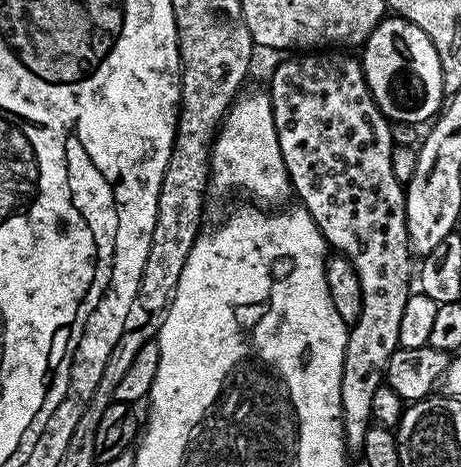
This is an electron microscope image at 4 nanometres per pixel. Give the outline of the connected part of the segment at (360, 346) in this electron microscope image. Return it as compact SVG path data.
M304 51L299 55L288 55L284 62L272 73L272 89L270 96L272 99L272 110L274 111L274 127L278 131L278 147L282 151L284 166L288 172L288 179L292 183L295 196L300 196L299 204L314 219L314 223L322 231L325 242L337 254L346 259L358 271L358 283L362 283L362 315L348 331L348 342L344 352L344 362L342 363L342 387L340 388L340 418L344 421L344 443L349 450L360 451L366 443L366 431L369 425L373 424L372 406L374 391L378 391L380 385L385 384L388 376L388 364L390 355L400 348L398 339L398 327L402 324L402 311L406 307L406 299L410 295L408 284L414 281L414 254L408 243L408 232L406 231L406 207L404 206L405 186L398 179L394 179L394 167L392 166L392 127L387 117L380 108L369 91L365 81L363 64L342 51Z

